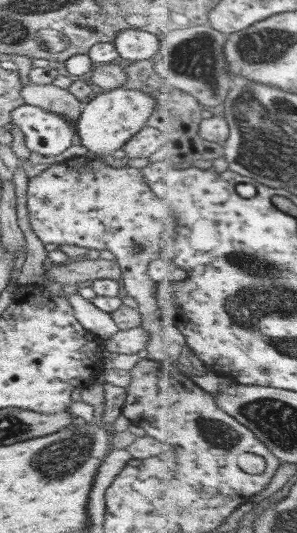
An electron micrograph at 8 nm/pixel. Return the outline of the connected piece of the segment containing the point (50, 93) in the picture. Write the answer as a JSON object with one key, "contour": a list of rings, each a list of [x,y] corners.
{"contour":[[[30,83],[22,86],[20,93],[25,104],[41,107],[43,110],[67,117],[74,128],[75,143],[80,144],[78,134],[76,134],[76,120],[81,114],[83,103],[74,94],[53,83]]]}

